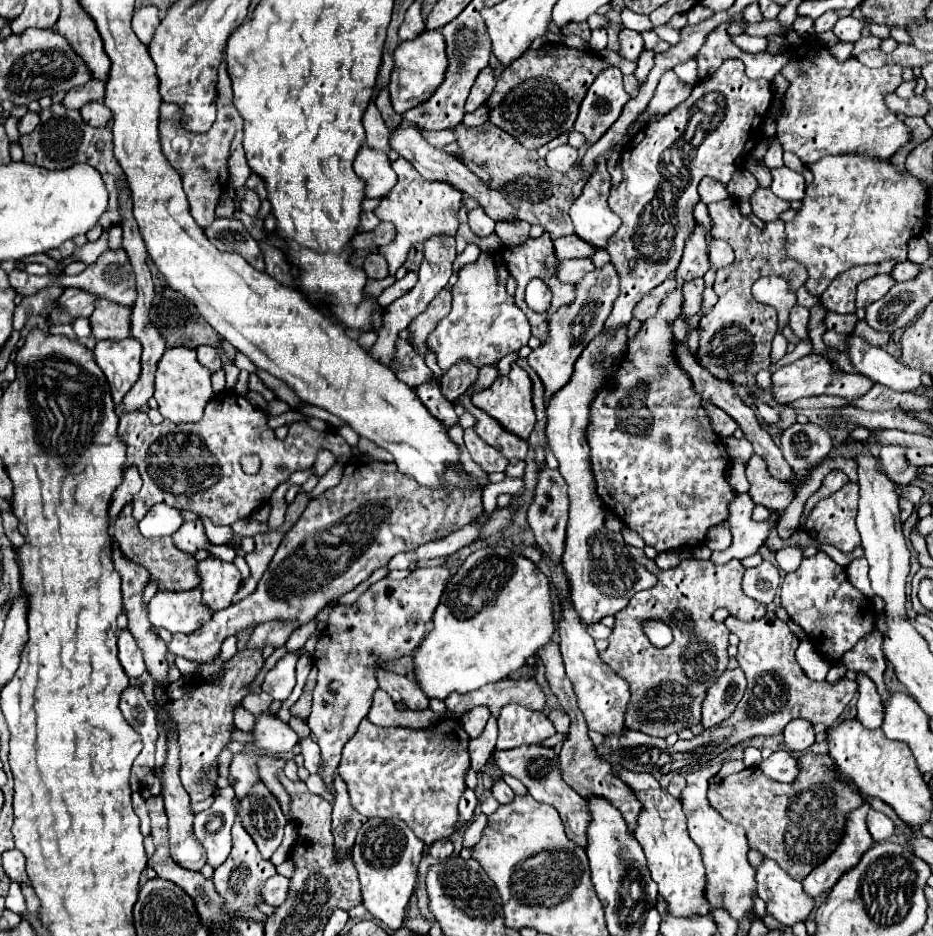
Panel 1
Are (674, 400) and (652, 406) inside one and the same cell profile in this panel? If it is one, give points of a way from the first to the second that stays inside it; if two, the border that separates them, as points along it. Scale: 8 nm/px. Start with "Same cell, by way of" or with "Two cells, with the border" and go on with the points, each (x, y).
Same cell, by way of (661, 394)

